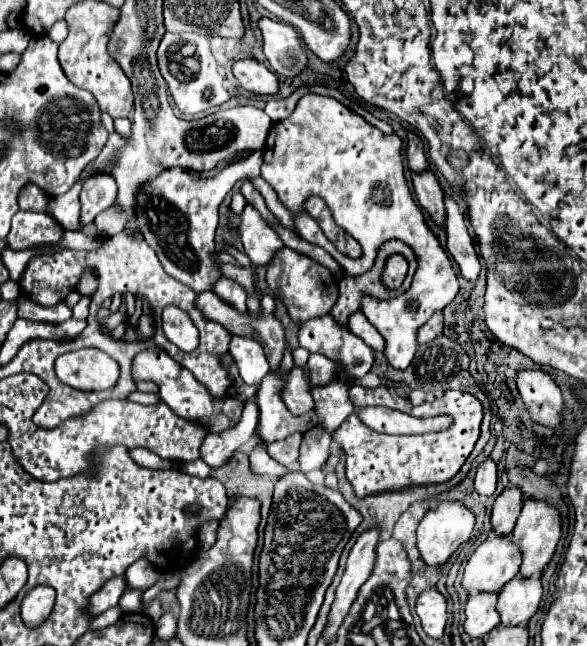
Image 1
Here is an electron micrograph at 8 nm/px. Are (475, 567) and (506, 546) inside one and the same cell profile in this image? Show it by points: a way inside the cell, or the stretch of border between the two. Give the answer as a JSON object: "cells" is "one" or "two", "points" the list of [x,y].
{"cells":"one","points":[[494,566]]}

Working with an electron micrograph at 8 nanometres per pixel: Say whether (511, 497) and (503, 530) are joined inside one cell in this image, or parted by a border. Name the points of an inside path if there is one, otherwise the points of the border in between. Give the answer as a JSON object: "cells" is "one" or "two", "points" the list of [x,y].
{"cells":"one","points":[[504,514]]}

